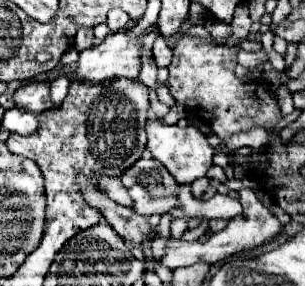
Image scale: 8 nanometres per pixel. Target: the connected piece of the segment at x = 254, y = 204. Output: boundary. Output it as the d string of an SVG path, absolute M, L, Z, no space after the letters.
M248 187L240 189L238 191L238 199L242 203L242 213L236 215L234 219L230 219L230 223L226 225L226 229L214 233L210 239L206 241L184 241L184 239L168 239L168 245L166 245L166 253L164 257L160 259L162 265L170 267L170 269L176 269L176 267L186 267L186 265L194 265L198 261L204 261L204 263L218 263L238 251L244 251L244 249L252 249L252 247L258 247L262 245L264 241L276 237L282 229L282 223L258 201L256 193Z

